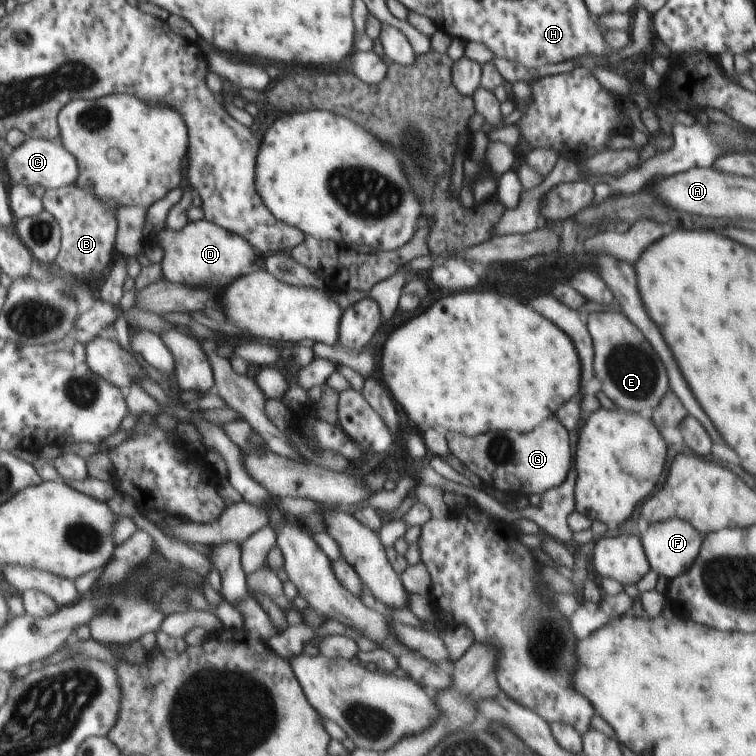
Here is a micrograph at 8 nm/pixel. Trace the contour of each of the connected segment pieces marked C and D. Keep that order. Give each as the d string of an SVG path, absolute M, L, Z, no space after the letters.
M28 137L28 140L12 154L7 157L5 162L8 176L11 181L24 186L35 186L40 184L49 189L61 189L76 185L78 177L81 175L79 160L66 150L60 141L48 139L35 139Z
M197 220L185 224L181 232L173 230L163 230L157 240L165 248L165 262L161 268L165 270L165 278L172 284L184 285L191 289L202 289L211 291L213 298L223 304L225 293L228 287L237 279L237 276L243 275L243 270L249 268L255 262L255 252L247 244L247 240L239 238L239 235L232 234L225 230L222 224L213 224Z

